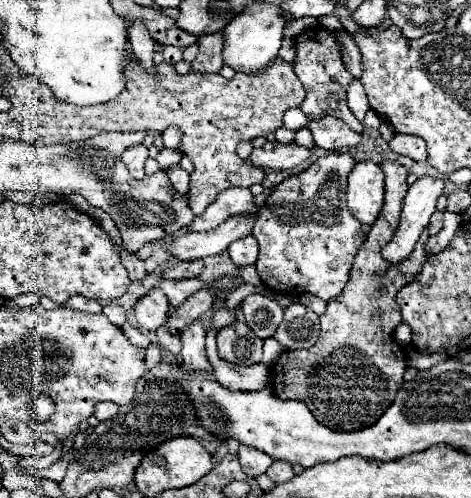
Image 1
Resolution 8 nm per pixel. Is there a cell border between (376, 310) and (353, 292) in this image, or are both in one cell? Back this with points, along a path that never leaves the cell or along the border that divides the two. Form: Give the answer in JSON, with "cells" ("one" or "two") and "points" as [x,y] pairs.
{"cells":"one","points":[[365,299]]}

